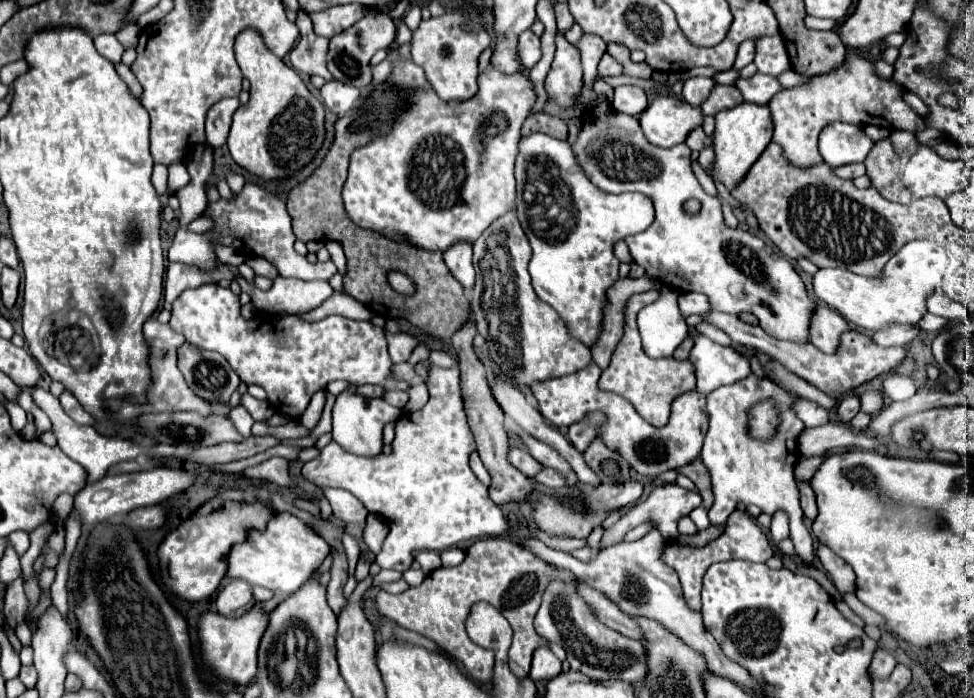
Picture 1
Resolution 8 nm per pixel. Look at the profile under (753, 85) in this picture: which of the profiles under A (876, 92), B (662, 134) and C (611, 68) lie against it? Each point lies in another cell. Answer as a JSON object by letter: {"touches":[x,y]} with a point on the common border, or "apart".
{"A":{"touches":[774,96]},"B":"apart","C":"apart"}

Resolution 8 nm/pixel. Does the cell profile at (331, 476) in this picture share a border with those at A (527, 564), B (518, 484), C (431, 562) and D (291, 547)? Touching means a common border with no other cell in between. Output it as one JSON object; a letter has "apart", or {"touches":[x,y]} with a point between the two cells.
{"A":{"touches":[490,537]},"B":{"touches":[463,407]},"C":{"touches":[424,550]},"D":"apart"}

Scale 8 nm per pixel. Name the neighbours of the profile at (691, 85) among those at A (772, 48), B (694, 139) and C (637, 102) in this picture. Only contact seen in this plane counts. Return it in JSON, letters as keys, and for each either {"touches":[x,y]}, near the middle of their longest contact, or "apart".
{"A":"apart","B":"apart","C":"apart"}

